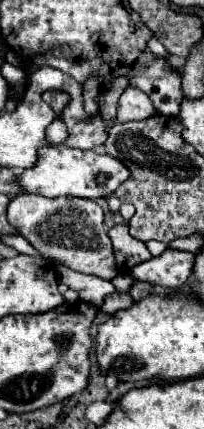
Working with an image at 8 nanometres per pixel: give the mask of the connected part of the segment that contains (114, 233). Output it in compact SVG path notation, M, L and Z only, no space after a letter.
M114 225L108 231L108 237L112 239L112 245L114 245L114 259L120 275L128 275L132 267L152 259L146 243L134 239L128 231L128 225Z

